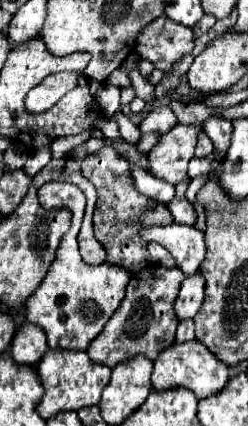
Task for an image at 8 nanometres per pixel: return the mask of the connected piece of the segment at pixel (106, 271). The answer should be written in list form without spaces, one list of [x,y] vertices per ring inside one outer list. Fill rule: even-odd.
[[[47,182],[43,188],[39,188],[39,202],[45,208],[53,206],[65,206],[73,212],[73,222],[69,232],[63,236],[57,256],[53,264],[49,266],[47,276],[37,286],[37,290],[29,296],[25,302],[27,306],[27,320],[41,326],[47,334],[47,344],[51,348],[81,348],[85,350],[89,342],[103,330],[105,322],[111,318],[115,308],[125,296],[125,286],[131,280],[131,272],[127,272],[125,266],[103,262],[101,266],[87,264],[81,258],[79,246],[77,246],[77,234],[83,220],[85,210],[85,196],[83,192],[69,182]]]

